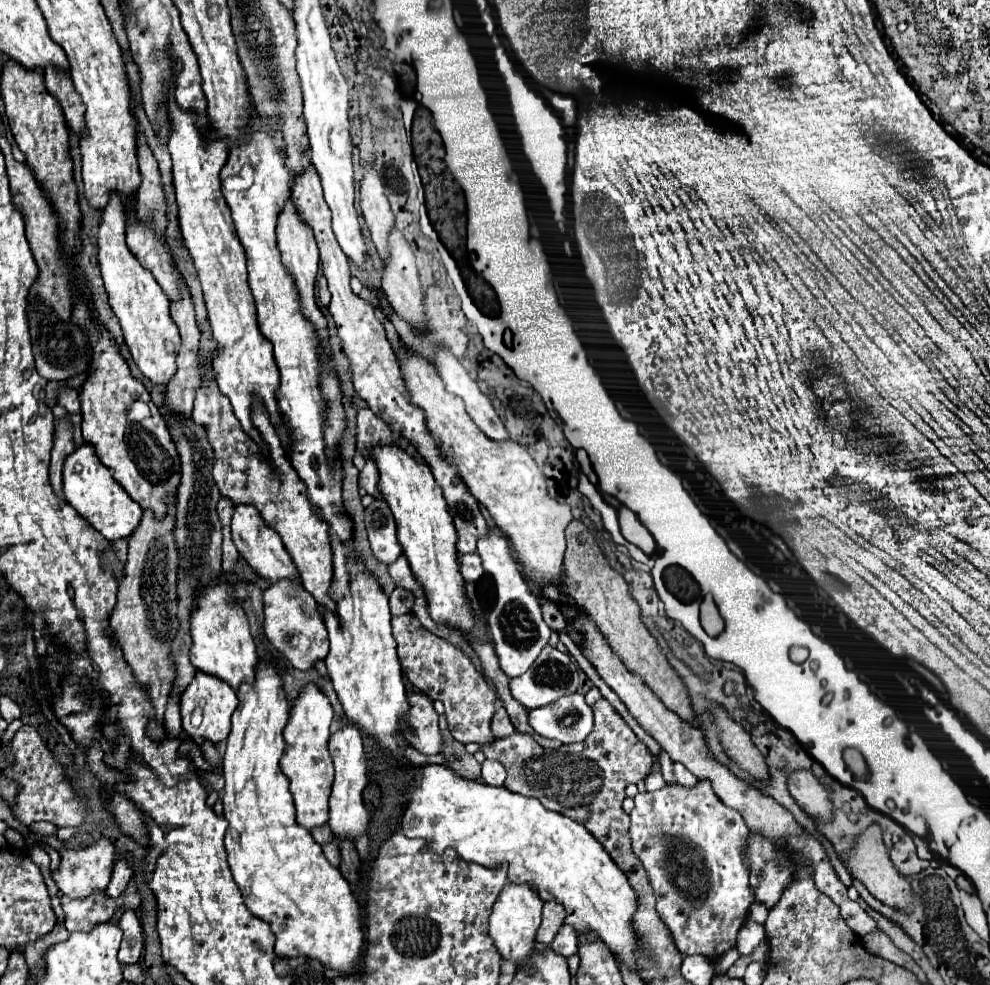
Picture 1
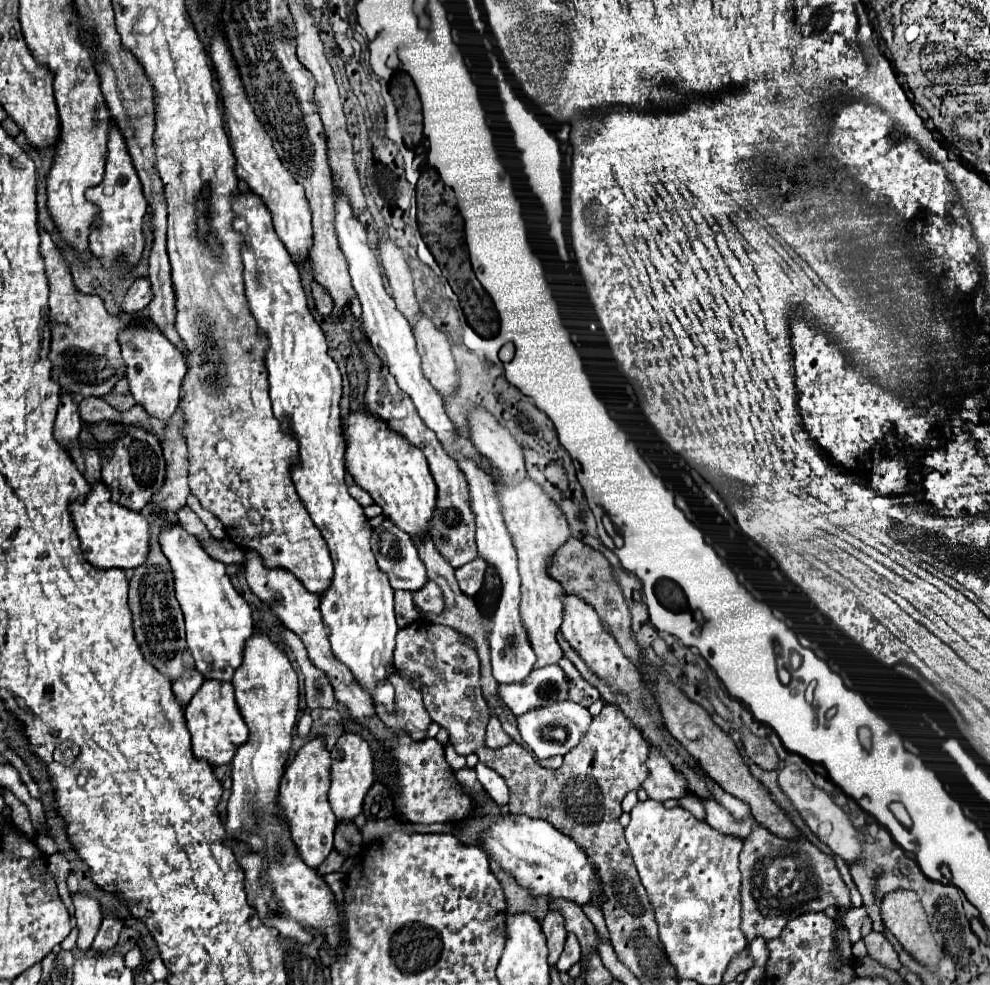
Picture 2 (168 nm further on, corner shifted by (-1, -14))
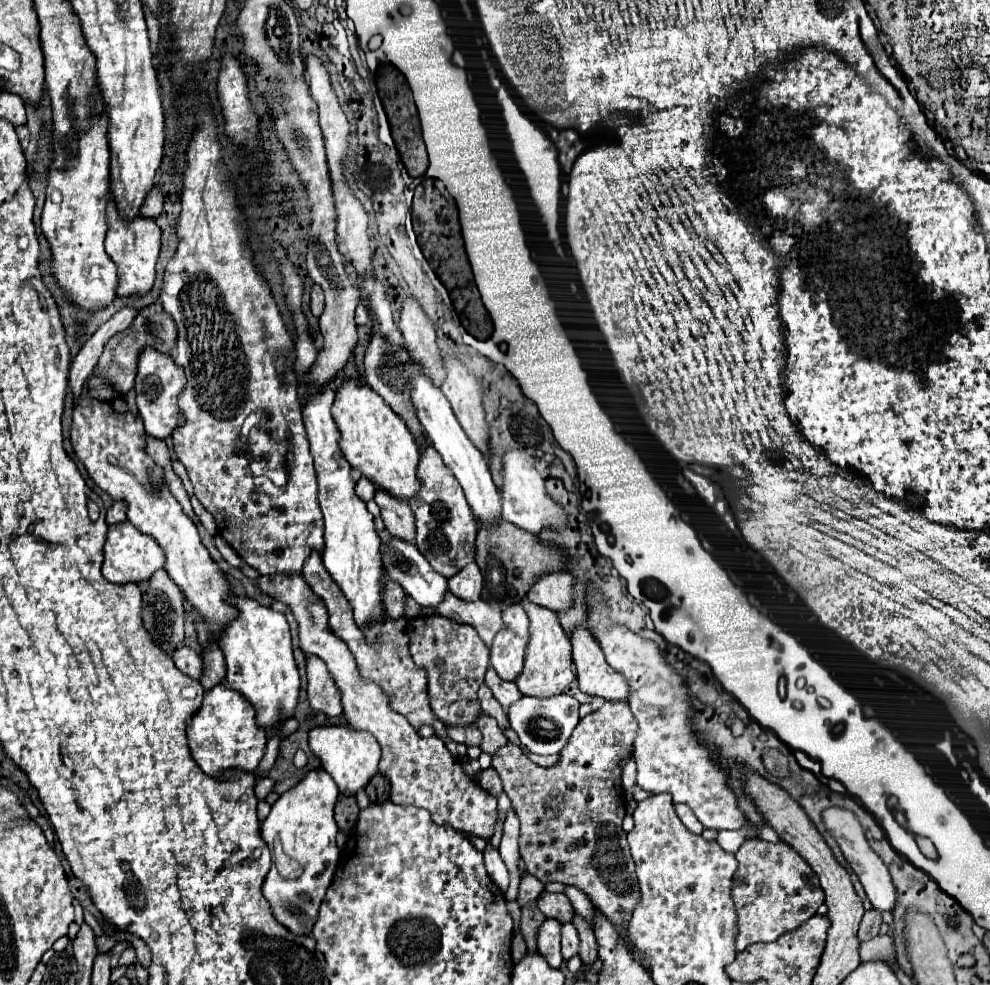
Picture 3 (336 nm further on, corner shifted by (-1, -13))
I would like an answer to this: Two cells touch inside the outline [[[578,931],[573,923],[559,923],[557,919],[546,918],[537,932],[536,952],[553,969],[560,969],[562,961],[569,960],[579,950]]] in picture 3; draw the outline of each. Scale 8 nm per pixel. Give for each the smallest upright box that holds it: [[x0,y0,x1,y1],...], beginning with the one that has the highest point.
[[536,918,562,969],[561,923,579,960]]

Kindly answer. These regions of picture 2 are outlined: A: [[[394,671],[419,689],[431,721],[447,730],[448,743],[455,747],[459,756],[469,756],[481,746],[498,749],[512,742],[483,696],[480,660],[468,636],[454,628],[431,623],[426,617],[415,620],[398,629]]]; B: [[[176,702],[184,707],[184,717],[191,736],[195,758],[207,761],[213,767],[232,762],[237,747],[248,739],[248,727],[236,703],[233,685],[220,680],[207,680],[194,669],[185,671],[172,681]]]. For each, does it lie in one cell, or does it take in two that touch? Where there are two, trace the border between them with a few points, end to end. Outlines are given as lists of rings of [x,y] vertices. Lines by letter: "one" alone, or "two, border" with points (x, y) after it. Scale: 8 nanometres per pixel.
A: two, border (492, 713), (485, 728), (486, 745)
B: two, border (206, 679), (194, 694), (184, 707)

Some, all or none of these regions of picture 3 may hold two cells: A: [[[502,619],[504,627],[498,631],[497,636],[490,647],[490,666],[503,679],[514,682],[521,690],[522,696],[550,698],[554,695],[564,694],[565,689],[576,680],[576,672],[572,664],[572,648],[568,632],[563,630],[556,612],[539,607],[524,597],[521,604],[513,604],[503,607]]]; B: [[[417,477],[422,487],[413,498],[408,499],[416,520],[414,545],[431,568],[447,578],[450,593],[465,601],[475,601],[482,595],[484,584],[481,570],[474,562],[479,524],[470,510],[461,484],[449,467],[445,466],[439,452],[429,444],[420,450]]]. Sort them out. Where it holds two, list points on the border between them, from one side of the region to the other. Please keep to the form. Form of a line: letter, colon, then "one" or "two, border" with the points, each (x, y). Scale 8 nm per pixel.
A: two, border (520, 604), (528, 617), (529, 637), (522, 669), (514, 681)
B: two, border (473, 562), (469, 562), (447, 579)

